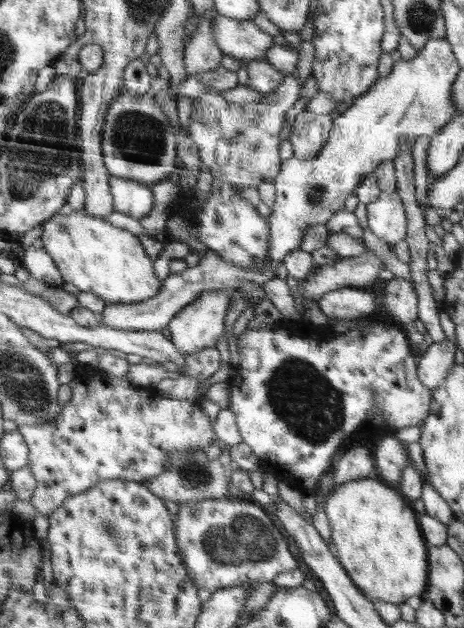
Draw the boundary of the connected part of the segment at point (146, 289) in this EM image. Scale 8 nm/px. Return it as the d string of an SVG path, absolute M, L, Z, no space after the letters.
M81 210L67 213L67 217L52 217L44 222L38 245L55 261L64 283L91 291L107 303L145 301L163 287L138 237L113 226L105 218L89 217Z

